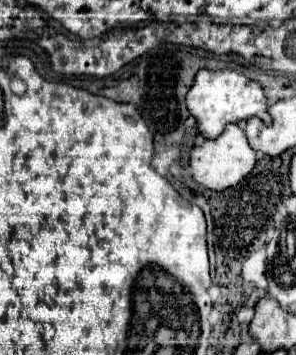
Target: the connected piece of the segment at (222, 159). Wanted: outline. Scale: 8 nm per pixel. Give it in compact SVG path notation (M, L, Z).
M227 124L223 134L219 134L215 140L205 140L201 146L195 146L191 150L193 180L209 190L225 190L237 186L245 176L251 174L255 164L257 164L257 152L249 146L241 124Z

